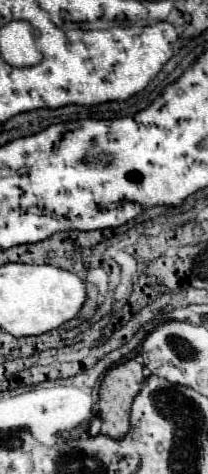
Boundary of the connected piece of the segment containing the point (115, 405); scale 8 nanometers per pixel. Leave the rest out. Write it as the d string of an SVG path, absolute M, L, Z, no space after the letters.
M129 359L125 363L119 363L119 365L111 367L105 373L103 383L99 387L99 417L103 421L103 425L101 425L101 433L103 435L109 435L113 439L119 439L119 437L123 437L129 431L131 403L133 403L135 395L139 393L143 379L145 379L143 377L143 363L139 363L135 359Z

